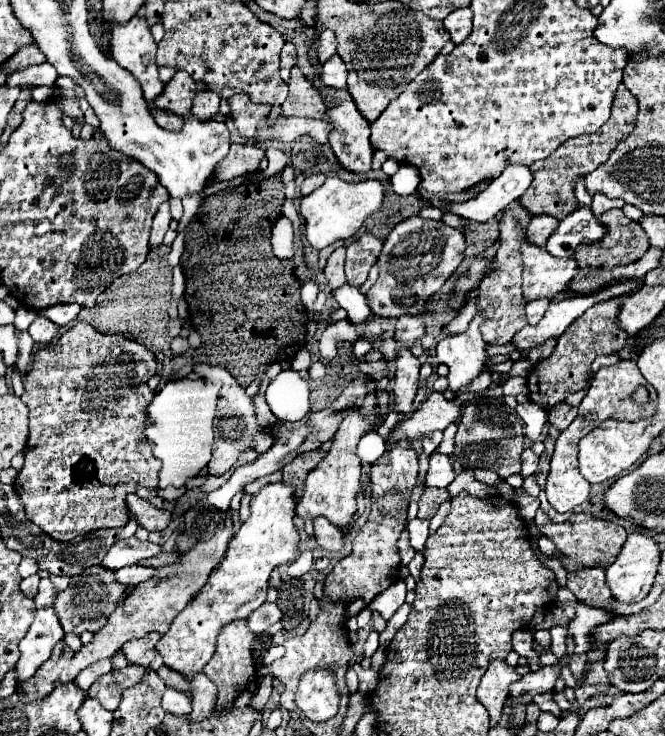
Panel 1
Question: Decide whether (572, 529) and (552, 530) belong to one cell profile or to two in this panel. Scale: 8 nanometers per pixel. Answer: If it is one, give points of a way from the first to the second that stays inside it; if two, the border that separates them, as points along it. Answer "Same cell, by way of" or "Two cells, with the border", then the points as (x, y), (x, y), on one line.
Same cell, by way of (562, 528)

